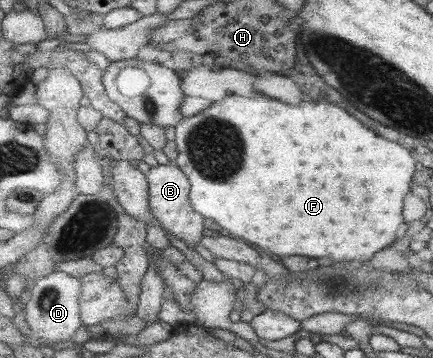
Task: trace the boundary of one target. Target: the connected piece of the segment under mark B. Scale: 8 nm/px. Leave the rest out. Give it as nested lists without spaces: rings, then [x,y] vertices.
[[[160,165],[152,166],[147,173],[149,182],[149,202],[153,216],[159,221],[160,227],[166,233],[173,233],[178,239],[183,239],[192,247],[196,243],[201,243],[206,231],[204,225],[204,216],[195,210],[191,202],[191,179],[180,169],[180,166],[175,165]]]

